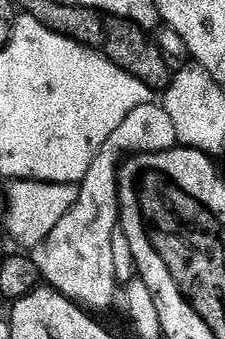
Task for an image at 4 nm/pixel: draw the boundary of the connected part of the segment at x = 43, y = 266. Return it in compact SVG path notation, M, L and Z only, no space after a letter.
M162 103L136 107L136 111L130 112L124 119L124 123L120 123L120 127L116 127L116 131L108 135L108 143L104 143L96 159L92 159L92 167L88 167L88 175L84 175L84 179L80 182L78 198L72 211L68 211L68 215L64 215L64 219L60 219L60 223L52 227L52 231L44 238L42 244L33 250L32 256L36 267L42 272L42 280L49 288L64 294L68 300L75 301L87 311L106 309L113 303L114 292L117 289L119 292L120 289L120 282L116 275L116 263L112 263L112 235L119 232L120 229L118 170L123 161L137 154L166 153L177 145L176 126L172 124L166 106Z

